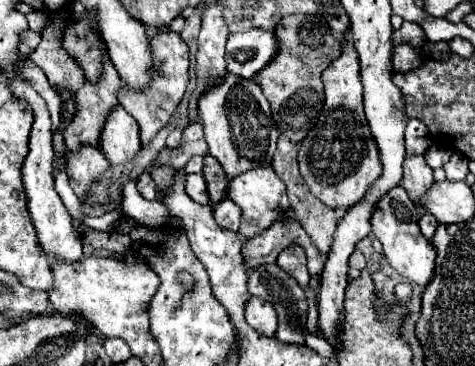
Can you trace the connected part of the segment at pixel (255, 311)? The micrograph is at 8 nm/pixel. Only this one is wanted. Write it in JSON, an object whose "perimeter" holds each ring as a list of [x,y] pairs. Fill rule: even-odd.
{"perimeter":[[[250,298],[246,302],[246,322],[256,328],[260,334],[264,336],[274,336],[276,332],[276,312],[272,308],[270,302],[262,300],[262,298]]]}

